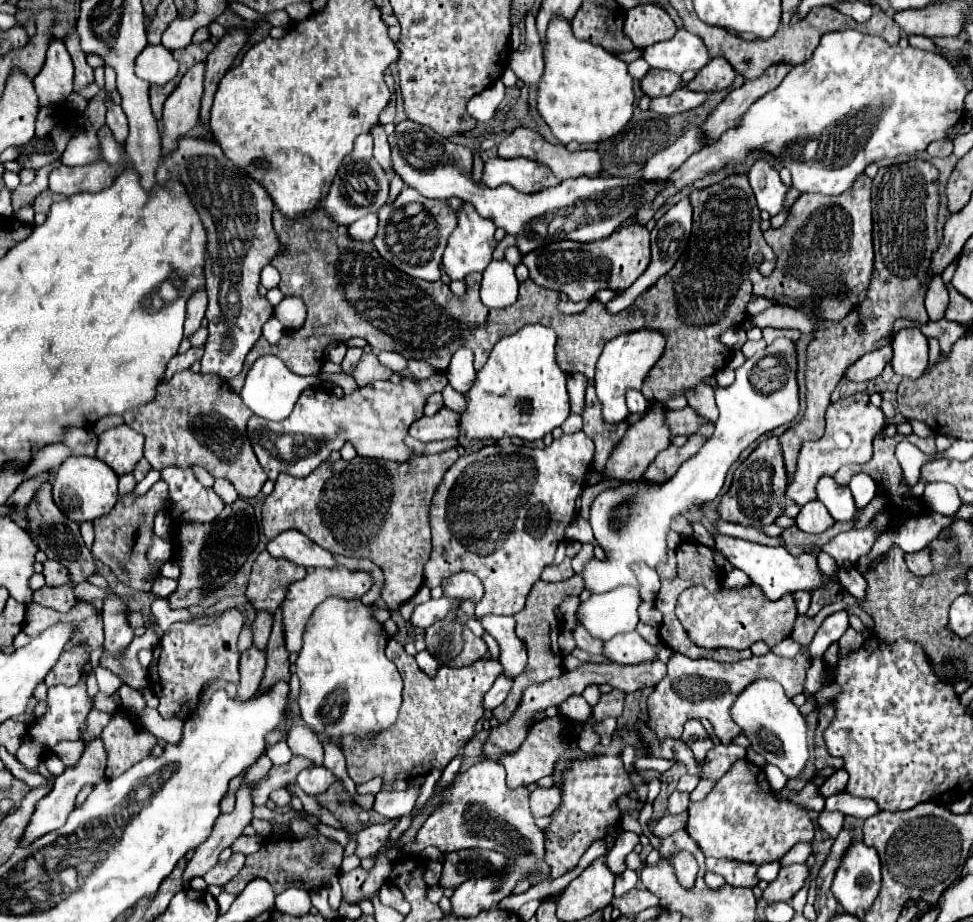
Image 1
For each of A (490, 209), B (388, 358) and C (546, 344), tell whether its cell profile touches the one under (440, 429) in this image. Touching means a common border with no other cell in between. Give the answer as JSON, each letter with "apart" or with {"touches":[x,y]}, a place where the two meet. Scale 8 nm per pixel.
{"A":"apart","B":"apart","C":{"touches":[456,423]}}

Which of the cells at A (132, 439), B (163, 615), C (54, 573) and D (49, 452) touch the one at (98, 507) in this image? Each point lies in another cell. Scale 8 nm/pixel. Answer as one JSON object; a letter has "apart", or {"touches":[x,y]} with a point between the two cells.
{"A":{"touches":[107,465]},"B":"apart","C":"apart","D":{"touches":[64,460]}}

